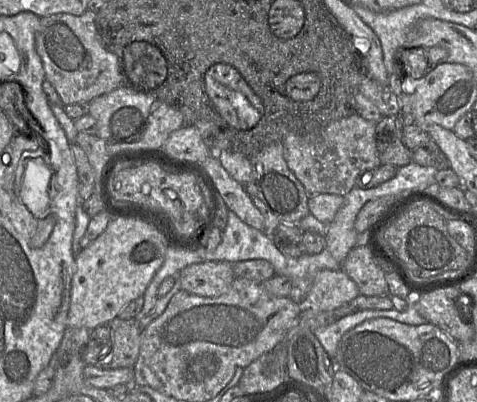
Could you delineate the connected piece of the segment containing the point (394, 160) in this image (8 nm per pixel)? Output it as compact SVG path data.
M401 115L383 116L375 126L375 141L380 164L397 168L412 162L413 150L403 143L403 126L407 120Z

